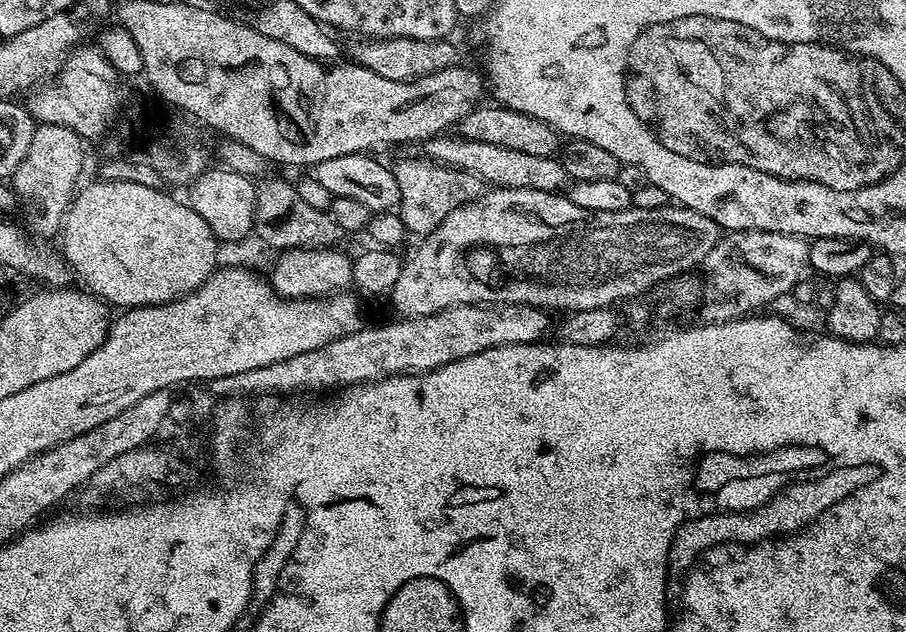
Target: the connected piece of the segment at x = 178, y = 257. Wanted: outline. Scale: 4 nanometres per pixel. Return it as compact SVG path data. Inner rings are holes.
M97 179L95 183L90 185L89 188L81 187L77 191L72 207L68 209L68 214L65 216L62 225L62 237L64 236L62 255L69 269L74 273L75 279L77 276L81 280L79 283L93 296L100 297L109 306L117 304L117 309L120 310L168 304L171 300L177 300L179 296L186 296L198 286L202 286L202 282L206 282L206 278L216 271L218 267L218 261L216 261L218 241L216 236L210 230L210 226L206 226L206 222L202 222L202 218L198 218L198 214L194 214L194 210L189 208L183 199L175 200L174 197L167 196L164 190L160 188L138 186L138 182L110 182L109 180Z

